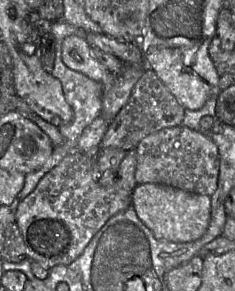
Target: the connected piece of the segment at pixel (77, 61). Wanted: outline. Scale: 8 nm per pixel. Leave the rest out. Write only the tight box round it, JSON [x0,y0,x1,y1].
[61,35,113,93]

